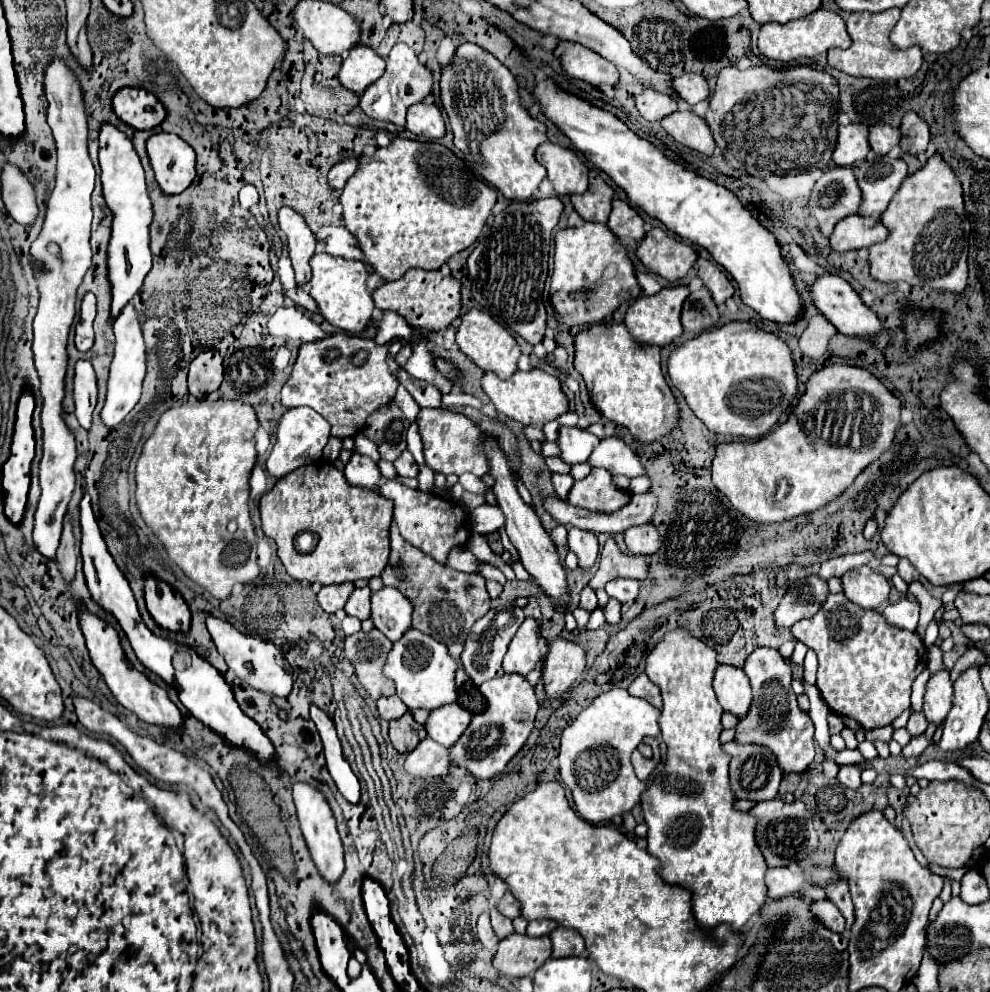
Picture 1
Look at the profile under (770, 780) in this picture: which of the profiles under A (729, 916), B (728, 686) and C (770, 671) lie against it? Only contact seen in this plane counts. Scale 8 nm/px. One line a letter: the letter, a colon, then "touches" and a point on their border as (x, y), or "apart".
A: touches (728, 770)
B: apart
C: touches (765, 748)

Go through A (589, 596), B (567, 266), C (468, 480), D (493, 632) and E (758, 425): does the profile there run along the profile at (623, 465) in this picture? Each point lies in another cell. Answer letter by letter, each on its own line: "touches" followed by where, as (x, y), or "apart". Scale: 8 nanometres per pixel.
A: apart
B: apart
C: apart
D: apart
E: apart

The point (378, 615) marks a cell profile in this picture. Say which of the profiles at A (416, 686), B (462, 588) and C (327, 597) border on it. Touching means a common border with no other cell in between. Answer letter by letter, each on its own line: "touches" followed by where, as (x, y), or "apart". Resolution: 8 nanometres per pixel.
A: touches (401, 635)
B: touches (406, 597)
C: apart

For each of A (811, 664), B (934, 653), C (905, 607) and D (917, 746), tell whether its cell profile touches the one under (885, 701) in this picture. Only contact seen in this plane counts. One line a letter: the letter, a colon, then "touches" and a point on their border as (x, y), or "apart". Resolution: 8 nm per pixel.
A: touches (817, 663)
B: touches (925, 657)
C: touches (892, 624)
D: apart

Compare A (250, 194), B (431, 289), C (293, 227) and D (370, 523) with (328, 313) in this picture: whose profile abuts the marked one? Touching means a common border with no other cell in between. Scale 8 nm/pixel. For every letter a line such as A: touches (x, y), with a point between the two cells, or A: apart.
A: apart
B: touches (372, 298)
C: touches (310, 269)
D: apart

